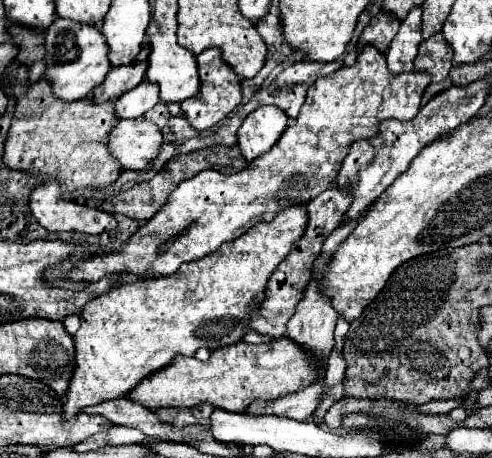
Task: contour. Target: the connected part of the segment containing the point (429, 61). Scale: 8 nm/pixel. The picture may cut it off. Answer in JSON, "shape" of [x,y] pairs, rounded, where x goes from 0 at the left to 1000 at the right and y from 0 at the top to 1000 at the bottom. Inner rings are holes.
{"shape":[[[886,72],[874,85],[854,94],[841,151],[870,155],[878,164],[878,181],[862,199],[862,216],[858,216],[862,225],[874,212],[890,207],[894,199],[919,190],[919,177],[911,168],[911,159],[919,151],[919,111],[915,111],[915,98],[907,94],[907,85],[898,85],[898,72]]]}

